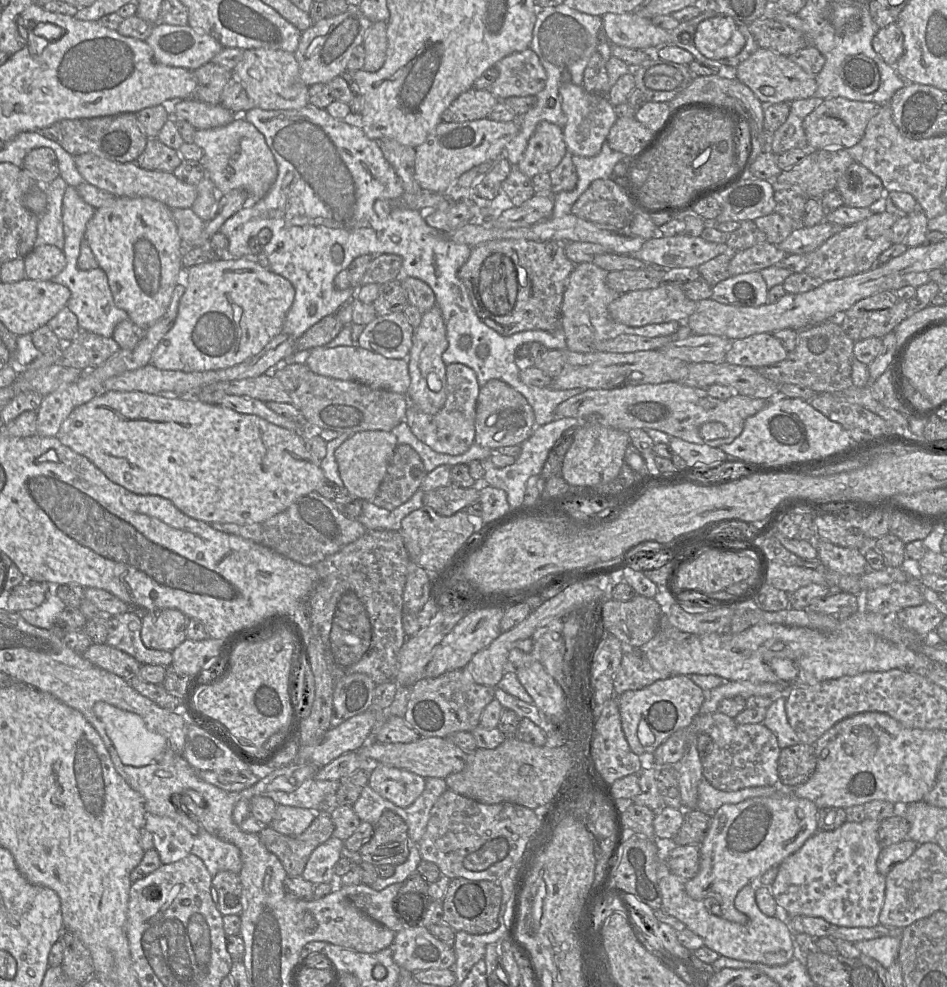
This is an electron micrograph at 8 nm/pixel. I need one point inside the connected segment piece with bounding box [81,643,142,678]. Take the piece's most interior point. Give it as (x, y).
(104, 656)

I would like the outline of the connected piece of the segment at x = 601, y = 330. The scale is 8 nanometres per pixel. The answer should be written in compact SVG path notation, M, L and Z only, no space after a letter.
M586 262L575 265L571 272L564 291L561 314L561 327L568 350L579 353L601 352L595 351L597 343L613 339L620 334L653 338L672 335L679 329L680 322L676 321L640 327L630 327L614 321L609 315L608 306L620 294L606 284L607 273L595 264Z

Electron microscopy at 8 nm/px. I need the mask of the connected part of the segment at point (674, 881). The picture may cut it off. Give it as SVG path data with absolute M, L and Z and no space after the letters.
M667 847L659 848L659 865L657 869L658 885L662 894L661 910L680 920L693 933L700 936L704 945L721 956L734 960L761 963L768 966L781 966L798 956L799 945L794 933L788 925L778 917L768 917L759 909L756 899L756 883L744 886L736 895L735 908L748 916L744 925L728 921L710 913L705 907L704 900L691 898L685 890L689 880L672 874L666 864Z

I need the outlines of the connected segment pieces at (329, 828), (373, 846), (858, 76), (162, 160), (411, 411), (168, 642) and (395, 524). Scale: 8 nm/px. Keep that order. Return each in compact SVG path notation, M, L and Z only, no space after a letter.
M320 810L310 826L298 836L287 836L264 826L259 838L268 851L277 856L288 876L302 876L313 850L332 837L333 831L331 811Z
M387 810L373 825L373 835L361 847L359 854L362 862L376 867L397 866L407 860L412 844L405 821Z
M863 55L847 56L840 68L844 83L861 94L871 94L880 85L880 72L871 58Z
M157 137L147 139L144 151L136 159L137 165L143 169L171 173L181 161L178 150L166 146Z
M461 363L446 366L446 382L447 398L437 413L424 413L416 406L409 404L405 422L412 433L433 451L448 455L461 455L474 443L476 404L480 386L475 371Z
M173 608L142 614L141 639L148 648L173 651L186 637L188 618Z
M419 488L408 501L392 510L378 507L370 500L363 500L362 513L357 519L367 530L400 531L403 518L424 505L424 494Z

